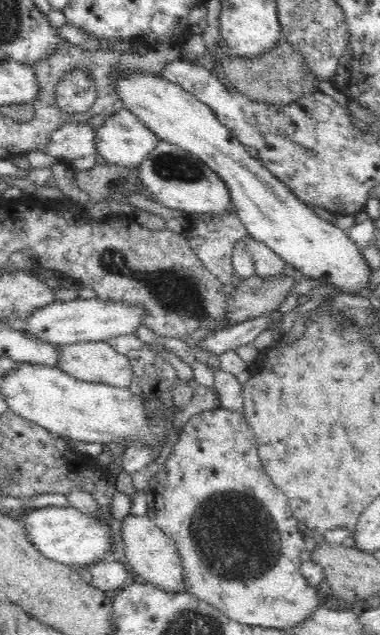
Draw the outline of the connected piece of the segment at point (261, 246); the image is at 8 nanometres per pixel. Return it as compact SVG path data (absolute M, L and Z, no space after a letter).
M247 234L244 238L246 249L251 253L255 263L255 274L261 277L276 277L288 275L285 270L287 263L265 243L255 240Z

